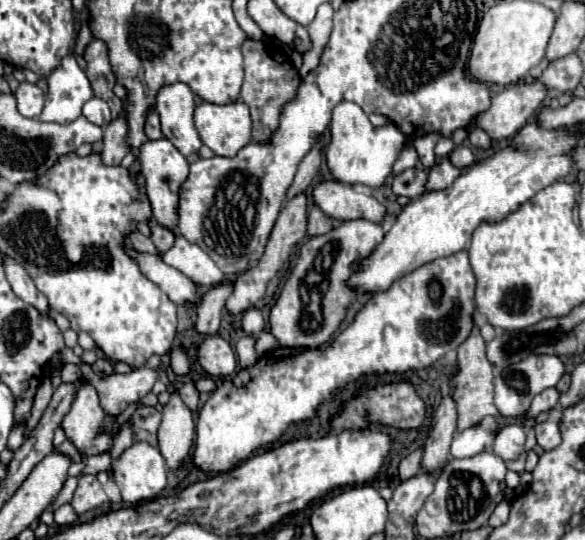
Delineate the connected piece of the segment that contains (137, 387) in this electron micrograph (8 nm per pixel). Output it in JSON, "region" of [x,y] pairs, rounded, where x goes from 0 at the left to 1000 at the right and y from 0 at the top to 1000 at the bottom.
{"region":[[[109,643],[103,648],[111,672],[125,672],[137,680],[140,696],[157,704],[164,722],[171,726],[174,756],[195,770],[215,759],[222,748],[243,741],[270,704],[270,685],[277,674],[274,659],[260,659],[243,681],[232,681],[219,693],[188,693],[188,696],[164,696],[150,674],[140,670],[138,661],[128,657],[123,646]]]}

